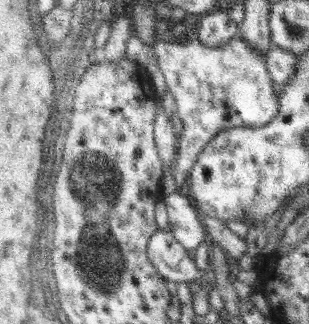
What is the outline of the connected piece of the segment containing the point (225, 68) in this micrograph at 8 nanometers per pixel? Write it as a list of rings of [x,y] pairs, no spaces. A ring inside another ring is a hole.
[[[241,36],[230,38],[225,44],[218,47],[210,47],[202,42],[189,40],[186,44],[176,42],[156,41],[152,47],[156,62],[160,71],[164,74],[164,79],[169,88],[169,92],[175,98],[177,104],[177,115],[183,124],[183,130],[178,137],[178,147],[176,148],[176,158],[174,168],[179,174],[175,178],[177,191],[186,191],[188,182],[185,177],[192,166],[196,163],[200,152],[205,145],[218,133],[227,128],[235,127],[264,127],[277,116],[279,110],[279,97],[273,91],[273,80],[266,69],[264,56],[259,54]]]

